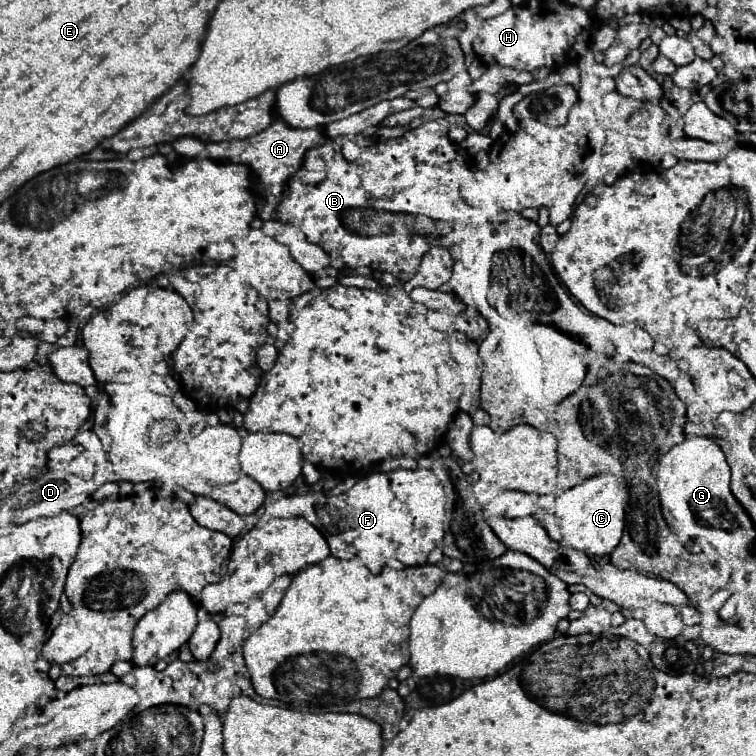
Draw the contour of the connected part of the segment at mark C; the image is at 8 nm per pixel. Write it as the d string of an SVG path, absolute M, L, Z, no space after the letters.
M596 473L570 489L558 491L558 497L552 503L552 511L560 523L564 543L572 549L580 549L586 555L602 557L610 553L626 530L628 500L629 493L625 485L614 481L614 477L608 473Z

